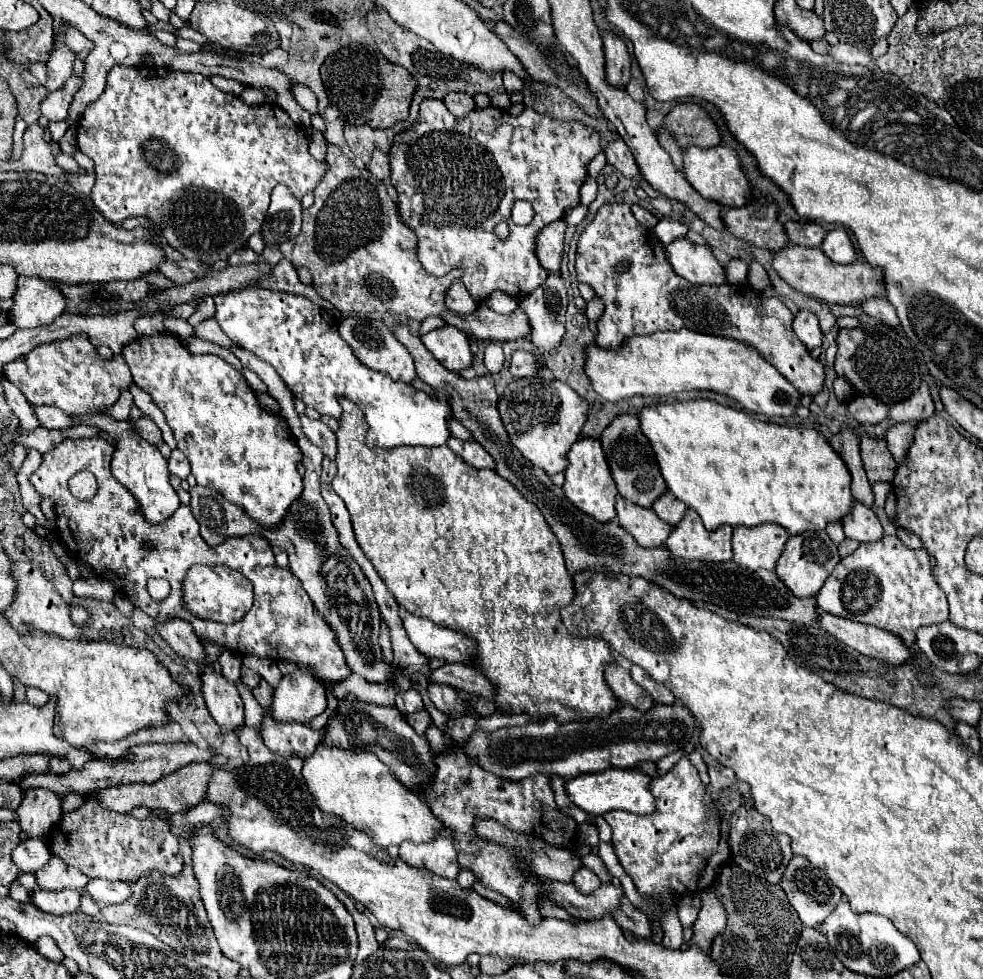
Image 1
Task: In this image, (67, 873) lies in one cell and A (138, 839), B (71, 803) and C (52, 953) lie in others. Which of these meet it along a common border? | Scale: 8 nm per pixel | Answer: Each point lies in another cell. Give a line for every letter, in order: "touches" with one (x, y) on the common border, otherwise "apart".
A: touches (70, 865)
B: apart
C: apart

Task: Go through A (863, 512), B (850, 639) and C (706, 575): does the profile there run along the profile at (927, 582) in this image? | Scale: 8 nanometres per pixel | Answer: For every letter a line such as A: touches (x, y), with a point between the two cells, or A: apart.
A: touches (872, 541)
B: touches (868, 624)
C: touches (817, 603)

